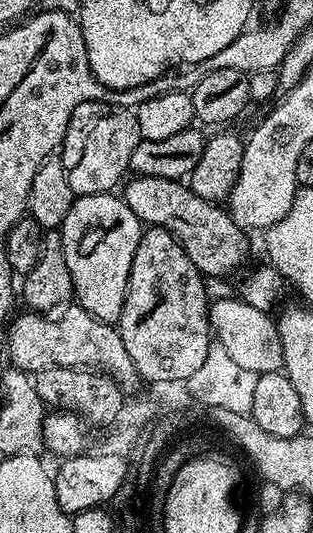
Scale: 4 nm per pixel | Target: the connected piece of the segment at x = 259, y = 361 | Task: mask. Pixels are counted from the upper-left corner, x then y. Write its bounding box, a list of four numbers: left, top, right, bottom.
[210,297,284,376]

